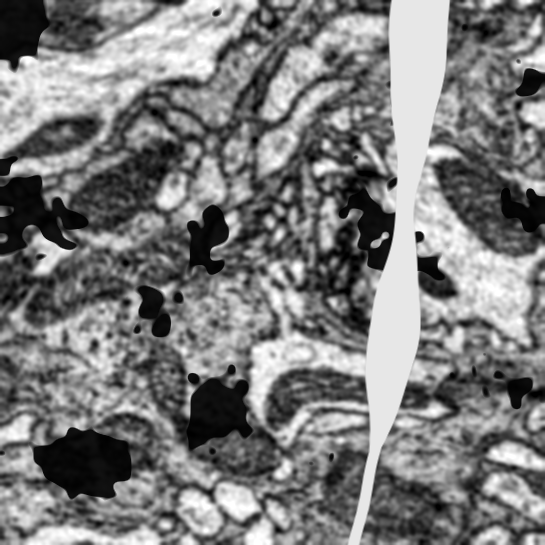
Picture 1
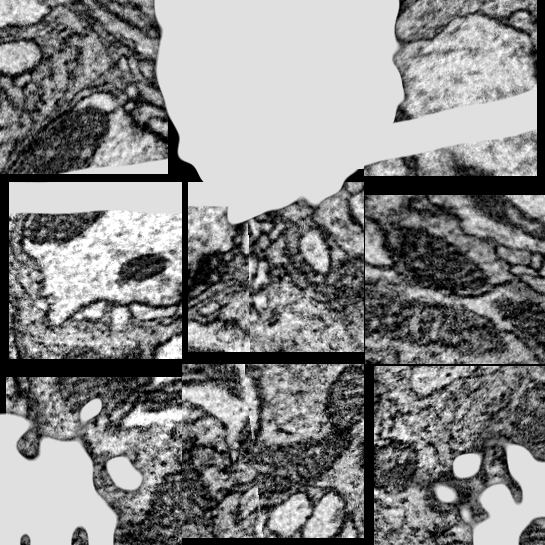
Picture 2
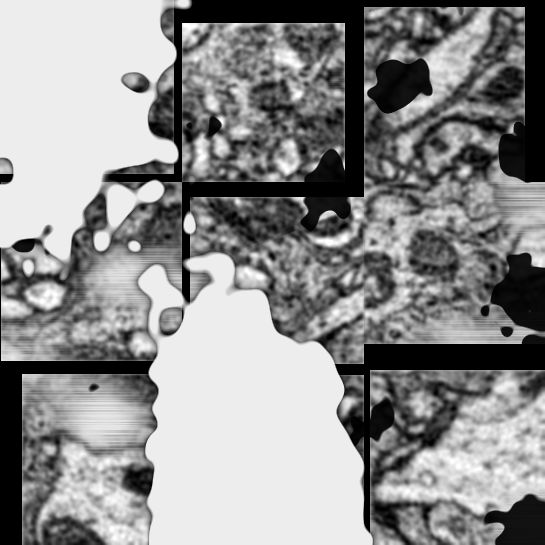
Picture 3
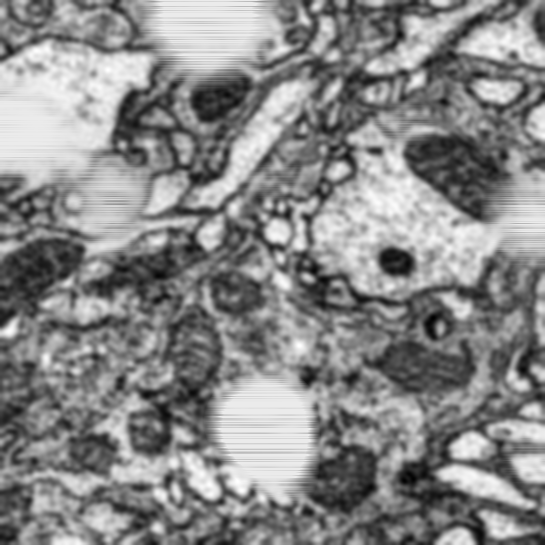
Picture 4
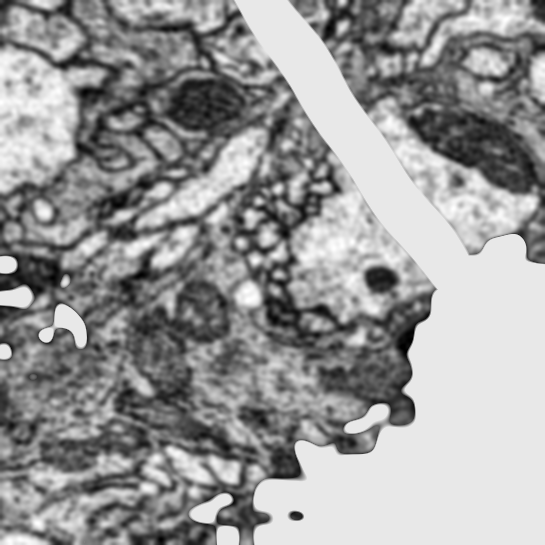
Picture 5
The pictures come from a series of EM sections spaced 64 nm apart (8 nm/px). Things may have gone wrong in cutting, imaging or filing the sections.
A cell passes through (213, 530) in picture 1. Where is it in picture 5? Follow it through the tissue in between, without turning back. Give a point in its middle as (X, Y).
(190, 469)

